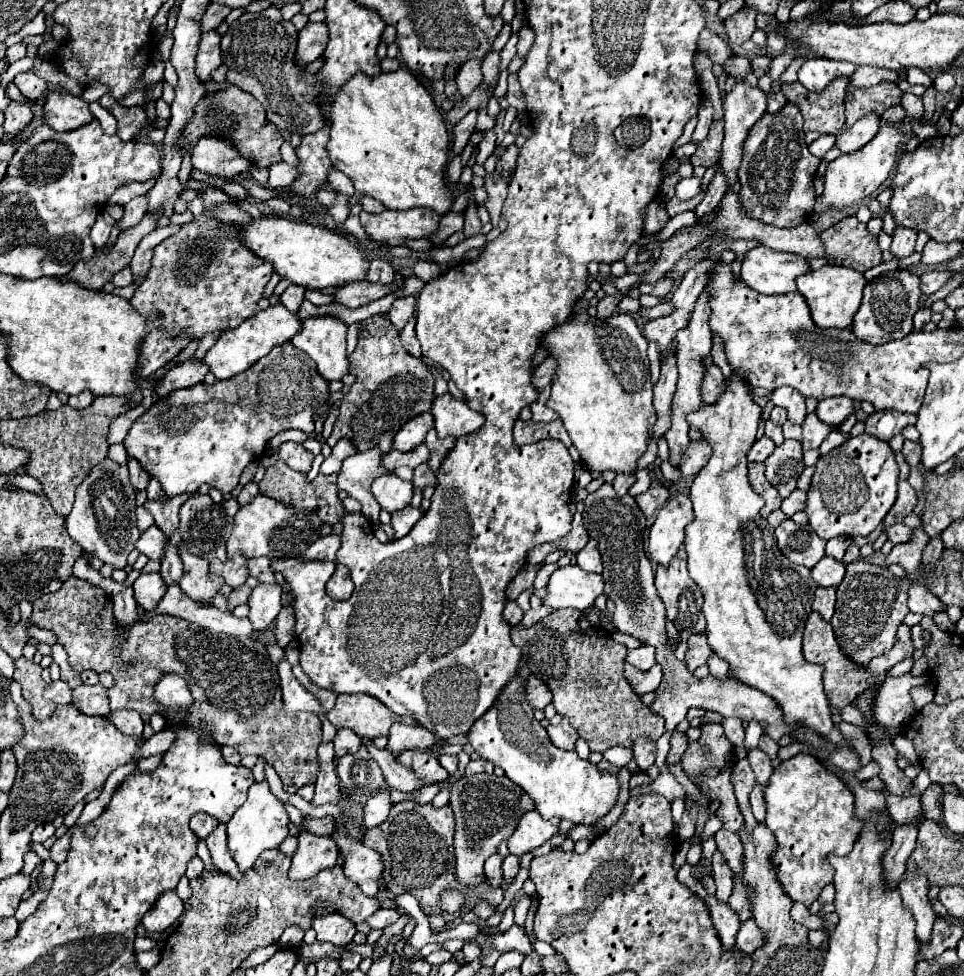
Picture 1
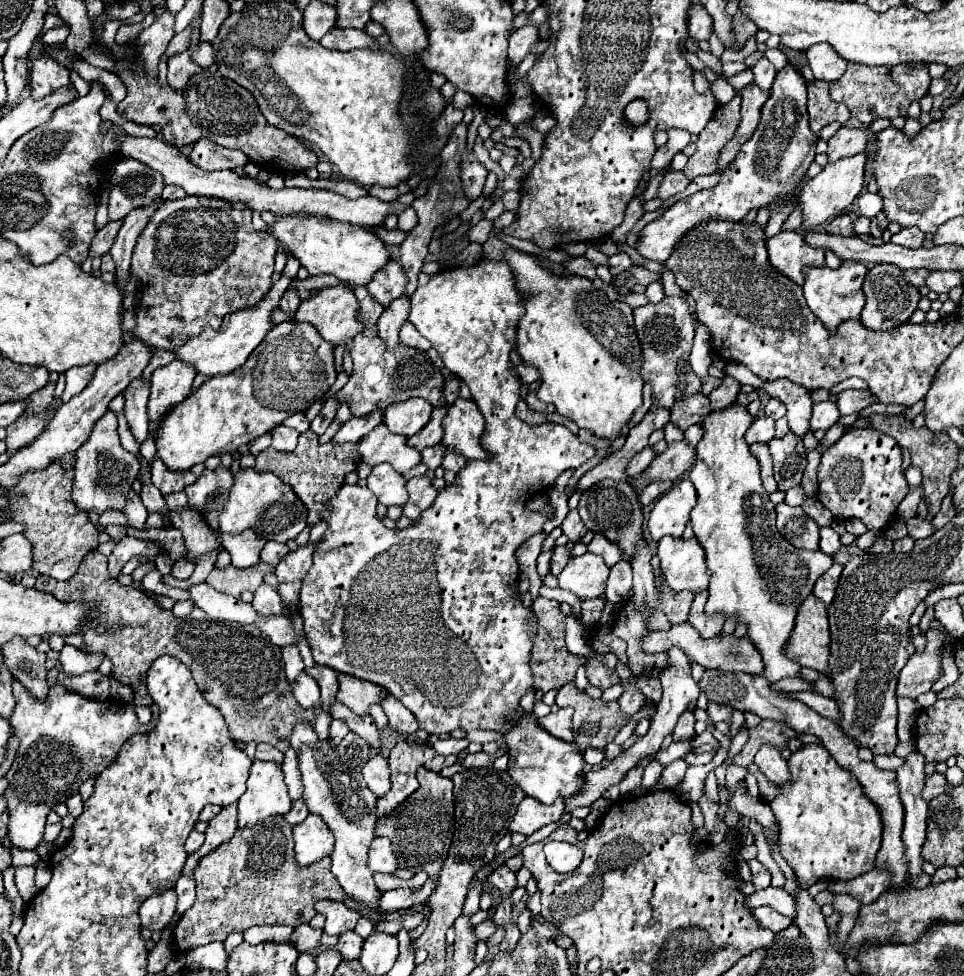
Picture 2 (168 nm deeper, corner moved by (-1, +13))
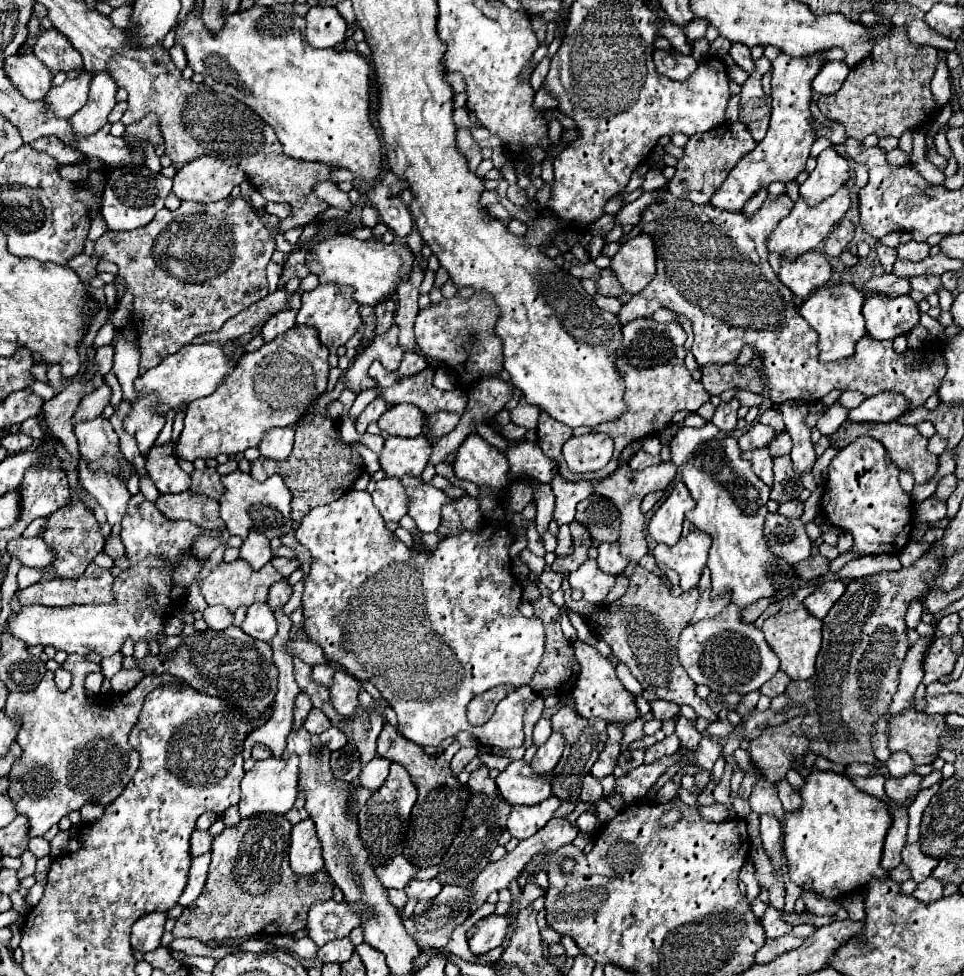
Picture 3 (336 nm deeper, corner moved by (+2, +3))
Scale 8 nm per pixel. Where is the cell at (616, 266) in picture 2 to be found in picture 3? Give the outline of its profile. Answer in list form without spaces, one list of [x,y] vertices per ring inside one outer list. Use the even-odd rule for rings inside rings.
[[[588,261],[588,263],[584,263],[584,265],[574,265],[574,267],[570,269],[570,273],[572,273],[576,279],[596,279],[596,275],[600,273],[600,269],[598,269],[592,261]]]

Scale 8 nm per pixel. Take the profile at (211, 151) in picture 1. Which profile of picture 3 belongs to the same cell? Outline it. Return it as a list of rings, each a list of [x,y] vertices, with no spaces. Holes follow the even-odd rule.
[[[204,155],[204,159],[196,159],[192,163],[186,163],[174,177],[174,187],[172,193],[180,201],[198,201],[198,203],[210,203],[210,201],[220,201],[226,199],[234,187],[246,181],[244,171],[240,171],[234,165],[228,165],[216,157]]]

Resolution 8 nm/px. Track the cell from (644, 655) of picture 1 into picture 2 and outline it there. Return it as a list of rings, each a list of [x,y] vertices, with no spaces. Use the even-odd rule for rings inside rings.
[[[689,623],[673,625],[669,631],[651,631],[649,635],[641,639],[641,645],[645,653],[663,653],[671,645],[679,645],[689,655],[691,661],[697,661],[703,667],[713,667],[713,669],[723,669],[723,671],[745,671],[745,673],[755,673],[755,675],[763,671],[763,663],[759,661],[759,651],[747,641],[747,637],[737,639],[735,635],[729,635],[729,637],[717,635],[711,641],[703,641],[697,629],[691,627]]]

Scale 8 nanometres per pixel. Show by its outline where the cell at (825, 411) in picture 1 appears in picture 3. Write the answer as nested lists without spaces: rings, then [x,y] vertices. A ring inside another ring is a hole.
[[[884,391],[880,395],[868,397],[856,409],[852,409],[848,419],[858,421],[858,423],[862,423],[862,421],[890,423],[890,421],[896,421],[906,411],[908,411],[908,401],[904,395],[894,393],[894,391]]]

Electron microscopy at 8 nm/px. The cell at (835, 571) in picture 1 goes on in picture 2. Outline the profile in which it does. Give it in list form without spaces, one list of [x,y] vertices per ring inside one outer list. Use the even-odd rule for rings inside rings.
[[[823,527],[821,529],[821,543],[819,543],[819,549],[823,551],[823,553],[827,553],[827,555],[835,555],[835,553],[839,553],[841,551],[841,539],[839,539],[839,535],[831,529],[831,527]]]

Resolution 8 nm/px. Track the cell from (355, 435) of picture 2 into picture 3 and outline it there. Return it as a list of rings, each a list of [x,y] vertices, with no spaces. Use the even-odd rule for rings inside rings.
[[[374,399],[374,401],[360,413],[360,417],[356,419],[356,429],[358,429],[358,433],[366,433],[366,427],[368,427],[372,421],[378,421],[380,415],[382,415],[386,409],[388,409],[388,405],[386,405],[384,399]]]

